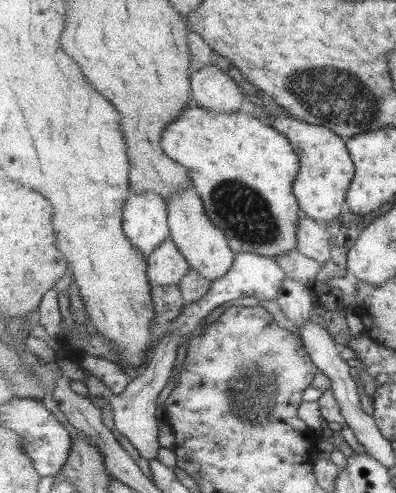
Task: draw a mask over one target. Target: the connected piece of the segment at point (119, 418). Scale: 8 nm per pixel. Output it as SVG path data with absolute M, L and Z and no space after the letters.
M167 333L158 342L142 374L133 381L129 380L125 390L119 395L114 395L100 379L97 379L87 370L83 369L83 374L87 379L86 385L90 389L90 396L88 397L93 400L104 400L106 403L112 405L115 429L134 445L141 457L148 461L152 461L155 457L158 457L158 449L161 447L159 444L159 426L161 423L159 419L156 419L156 413L158 413L156 401L158 401L162 389L166 387L172 371L174 371L174 363L178 359L176 353L179 353L178 345L180 345L181 340L182 335L179 335L179 333Z

